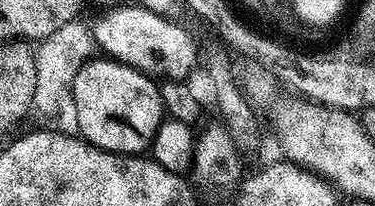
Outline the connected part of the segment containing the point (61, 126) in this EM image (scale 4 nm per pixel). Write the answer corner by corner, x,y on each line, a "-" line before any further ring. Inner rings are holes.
76,20
66,23
60,29
46,36
34,49
34,65
37,69
37,85
34,86
32,111
34,115
43,116
52,131
61,132
66,136
76,136
77,126
76,103
73,102
72,84
76,80
77,71
83,64
92,59
97,52
92,29

